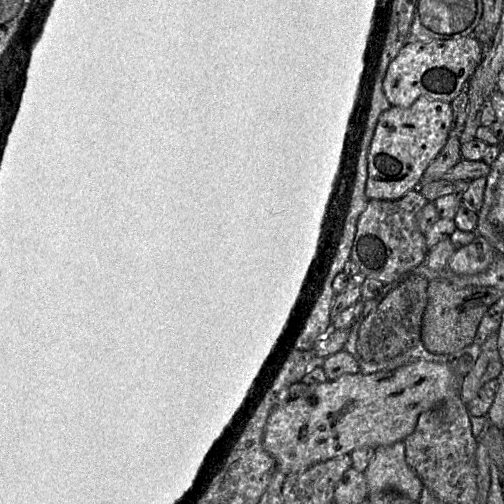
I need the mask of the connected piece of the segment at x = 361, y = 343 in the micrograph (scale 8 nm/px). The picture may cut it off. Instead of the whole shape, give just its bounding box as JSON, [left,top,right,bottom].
[357,273,429,362]

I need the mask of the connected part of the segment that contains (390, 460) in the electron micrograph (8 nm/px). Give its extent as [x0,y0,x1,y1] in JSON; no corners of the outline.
[364,441,424,502]

